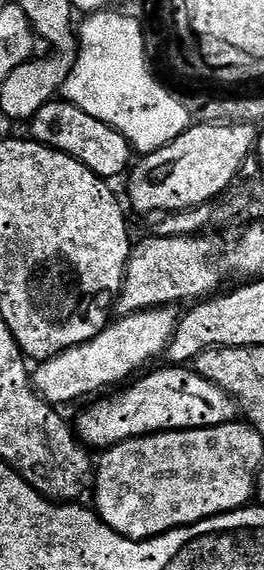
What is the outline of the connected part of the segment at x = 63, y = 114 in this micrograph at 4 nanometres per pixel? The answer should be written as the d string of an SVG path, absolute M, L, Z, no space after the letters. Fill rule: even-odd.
M56 98L41 110L37 110L37 114L29 121L29 127L30 135L40 144L46 144L48 148L55 148L58 152L64 152L66 156L79 160L101 178L119 176L123 171L124 175L132 163L133 149L122 134L62 98Z

